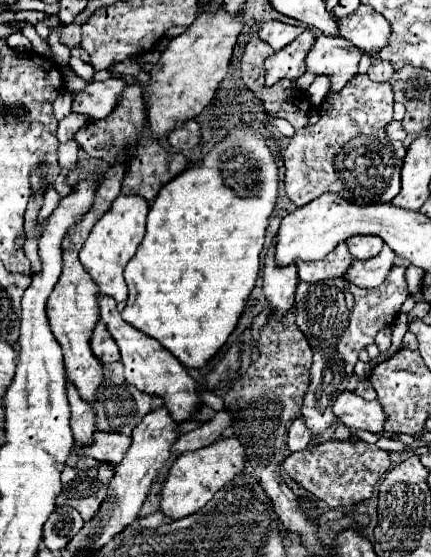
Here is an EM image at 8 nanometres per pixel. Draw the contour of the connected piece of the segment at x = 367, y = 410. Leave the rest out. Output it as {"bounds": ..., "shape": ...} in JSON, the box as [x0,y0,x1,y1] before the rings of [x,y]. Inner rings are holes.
{"bounds":[335,393,387,435],"shape":[[[341,393],[335,401],[335,417],[343,421],[351,429],[365,429],[375,435],[381,435],[383,423],[387,421],[387,415],[383,415],[383,407],[379,407],[379,401],[365,401],[355,393]]]}

